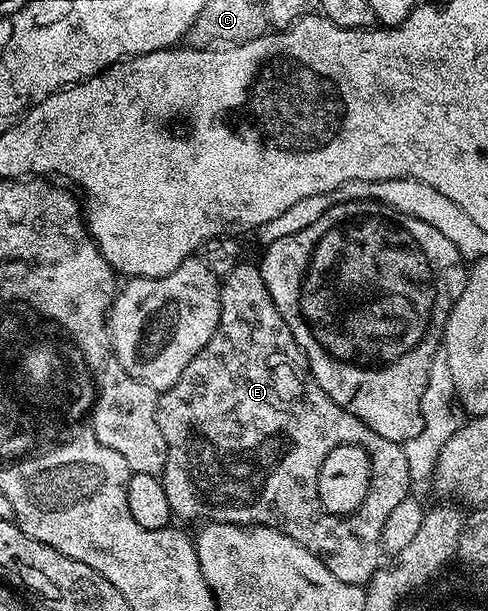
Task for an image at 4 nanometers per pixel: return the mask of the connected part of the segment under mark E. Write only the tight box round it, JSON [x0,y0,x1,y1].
[156,263,414,586]

